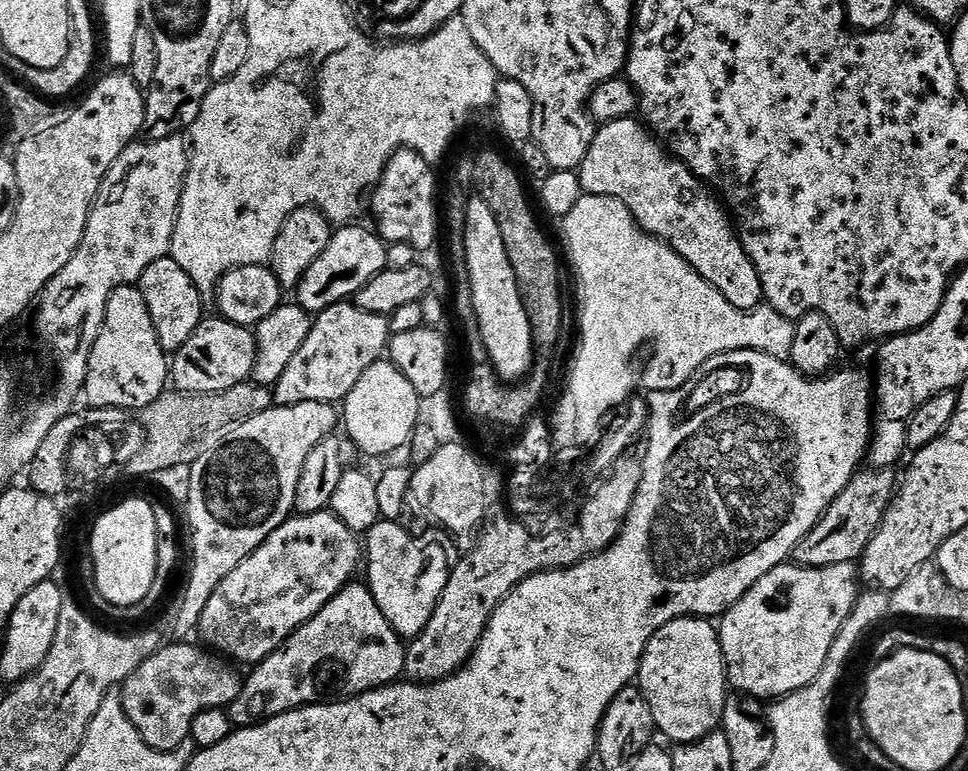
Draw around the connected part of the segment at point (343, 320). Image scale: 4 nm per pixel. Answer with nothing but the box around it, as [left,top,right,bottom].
[274,303,389,408]

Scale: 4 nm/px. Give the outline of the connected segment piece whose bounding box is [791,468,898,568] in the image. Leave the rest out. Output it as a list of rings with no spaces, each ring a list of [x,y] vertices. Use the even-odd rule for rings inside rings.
[[[877,468],[864,471],[857,471],[851,482],[830,502],[830,506],[824,511],[820,521],[806,534],[806,538],[798,542],[791,559],[800,567],[825,568],[859,561],[870,538],[876,533],[898,483],[897,473],[893,469]]]

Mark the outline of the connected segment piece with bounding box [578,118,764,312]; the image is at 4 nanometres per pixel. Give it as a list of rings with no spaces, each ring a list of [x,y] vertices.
[[[639,119],[615,120],[599,125],[595,129],[586,158],[579,166],[578,175],[581,189],[587,195],[609,196],[625,204],[645,232],[670,245],[707,284],[720,291],[730,306],[743,312],[761,307],[764,291],[760,279],[736,238],[733,221],[723,203],[706,189],[704,181],[697,178],[681,160],[665,151]]]

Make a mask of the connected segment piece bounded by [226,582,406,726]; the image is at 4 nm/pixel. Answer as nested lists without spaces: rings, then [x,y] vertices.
[[[349,582],[340,592],[303,624],[297,632],[274,654],[270,654],[260,664],[251,669],[252,672],[240,685],[238,698],[229,704],[226,711],[231,723],[236,726],[259,724],[269,716],[286,714],[295,708],[303,708],[309,704],[319,704],[329,698],[347,698],[361,696],[375,688],[387,684],[395,684],[405,675],[404,653],[405,641],[390,626],[390,622],[382,614],[378,602],[374,602],[372,589],[367,583]]]

